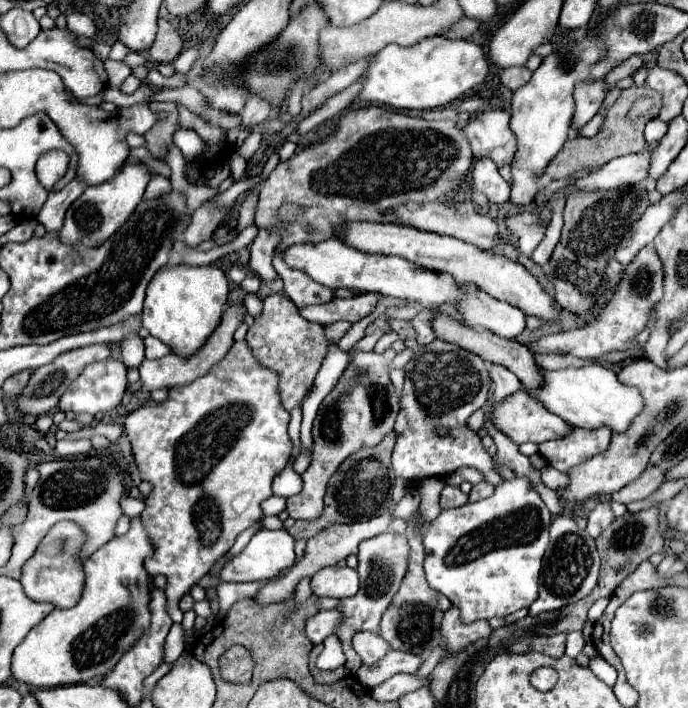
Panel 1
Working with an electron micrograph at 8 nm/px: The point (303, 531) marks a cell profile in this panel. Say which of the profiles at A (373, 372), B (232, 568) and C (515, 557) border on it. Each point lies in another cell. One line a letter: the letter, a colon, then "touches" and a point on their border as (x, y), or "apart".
A: touches (335, 472)
B: touches (290, 534)
C: apart

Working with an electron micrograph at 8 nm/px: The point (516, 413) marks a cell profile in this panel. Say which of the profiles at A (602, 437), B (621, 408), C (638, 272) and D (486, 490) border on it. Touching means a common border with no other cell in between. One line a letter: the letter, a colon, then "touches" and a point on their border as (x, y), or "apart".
A: touches (557, 439)
B: touches (549, 409)
C: apart
D: apart

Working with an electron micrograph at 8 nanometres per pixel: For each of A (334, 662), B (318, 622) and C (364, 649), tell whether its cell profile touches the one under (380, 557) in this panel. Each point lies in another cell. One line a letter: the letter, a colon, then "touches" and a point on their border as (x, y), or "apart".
A: touches (342, 648)
B: touches (340, 619)
C: touches (353, 647)

